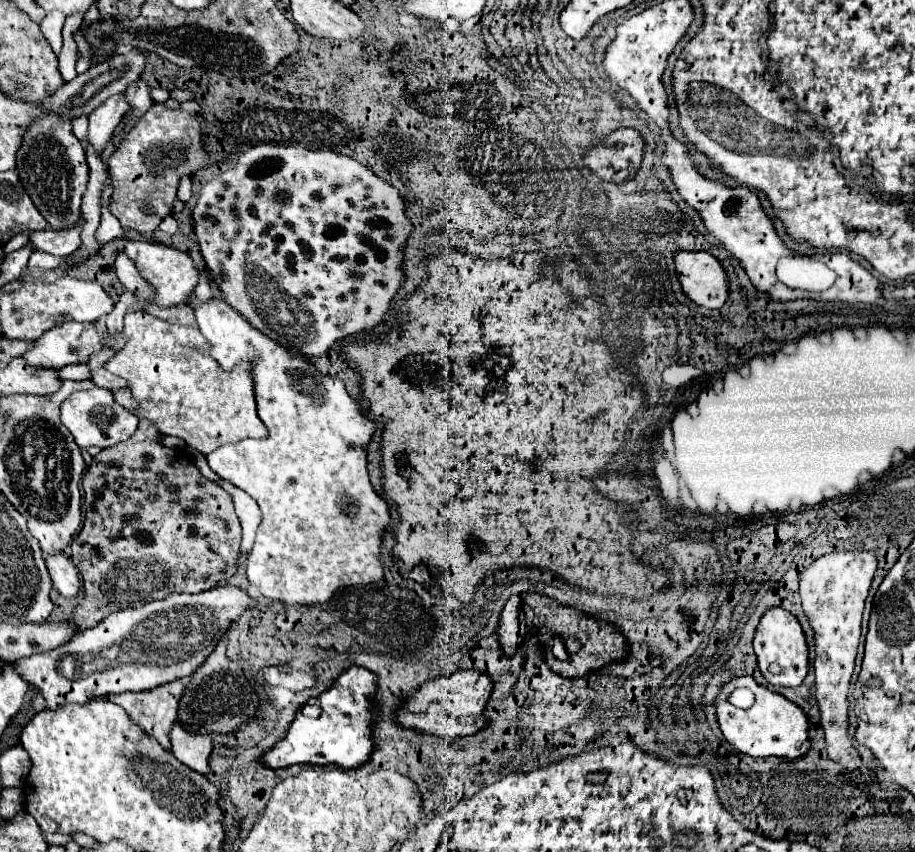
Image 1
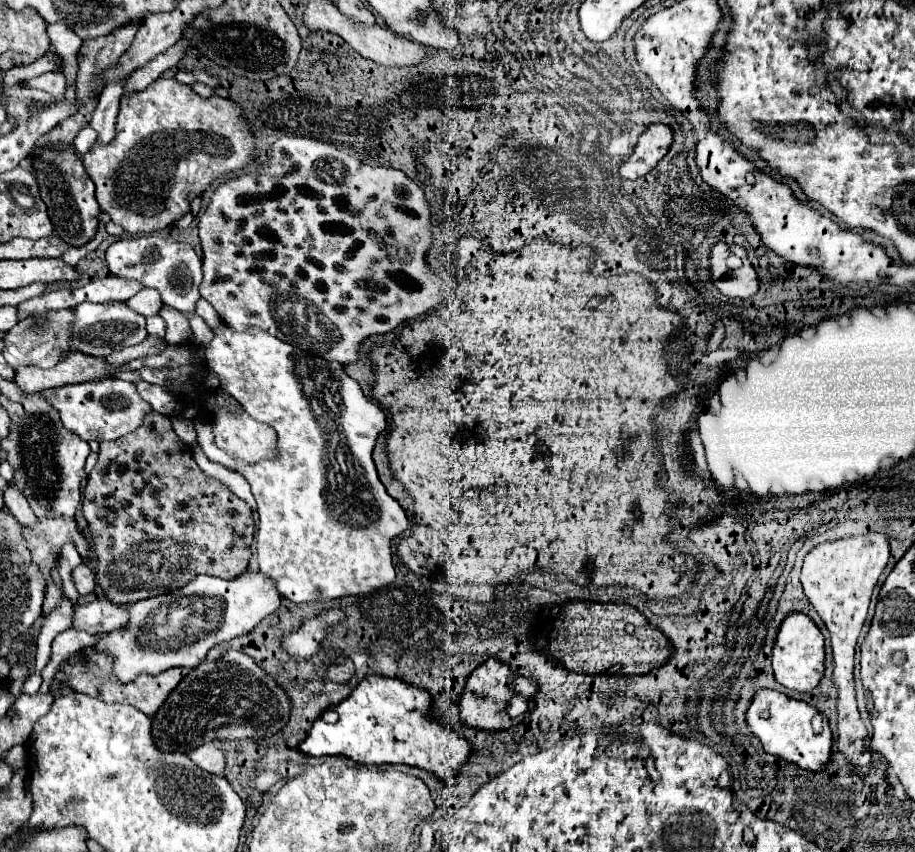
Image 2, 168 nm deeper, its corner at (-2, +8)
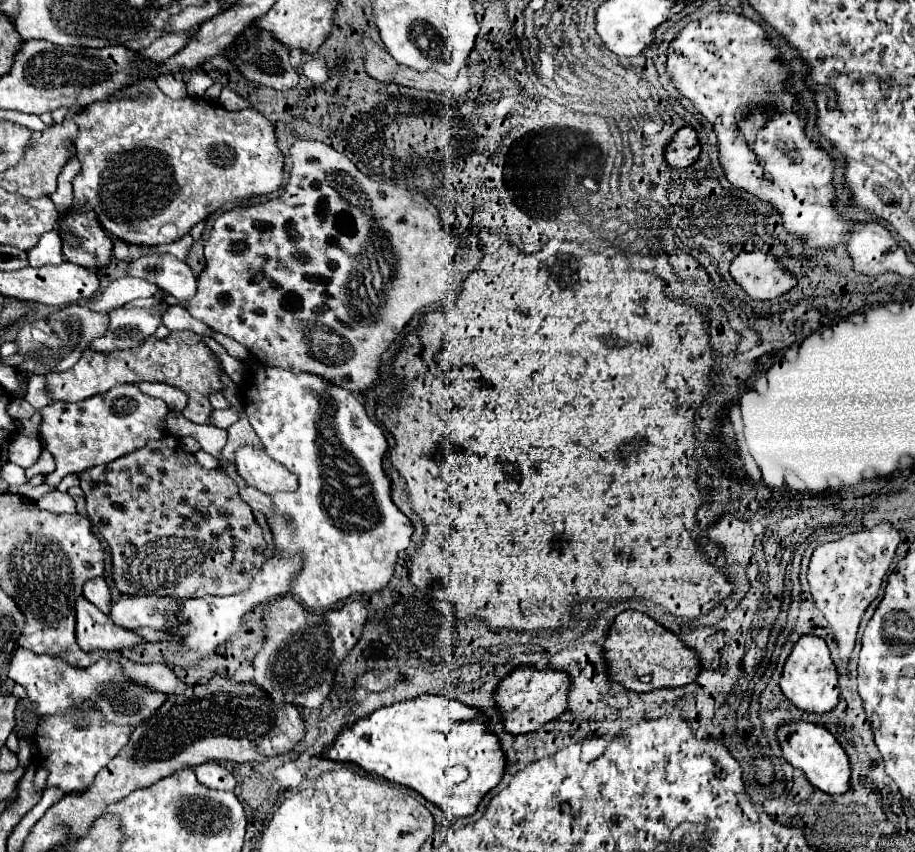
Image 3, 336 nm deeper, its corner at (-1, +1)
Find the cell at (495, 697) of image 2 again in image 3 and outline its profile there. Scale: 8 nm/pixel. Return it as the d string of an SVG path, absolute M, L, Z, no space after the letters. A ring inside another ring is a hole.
M517 667L511 675L507 675L499 683L495 691L495 701L505 717L505 729L513 735L533 733L541 725L559 719L569 707L569 697L567 697L569 689L571 689L571 679L563 671L551 667L547 667L545 671L539 671L535 667Z

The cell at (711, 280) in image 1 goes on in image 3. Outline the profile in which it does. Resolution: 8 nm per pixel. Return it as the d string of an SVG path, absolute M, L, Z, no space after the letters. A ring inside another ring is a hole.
M741 253L731 263L731 275L753 299L775 299L797 285L797 277L771 253Z

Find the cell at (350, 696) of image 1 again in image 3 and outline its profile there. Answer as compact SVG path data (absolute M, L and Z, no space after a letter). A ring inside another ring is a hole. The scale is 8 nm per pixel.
M421 695L417 699L393 703L389 707L375 711L371 717L361 719L355 725L347 727L337 737L333 747L325 751L325 757L335 761L353 761L369 773L377 773L389 781L405 785L417 791L429 803L443 809L449 817L473 815L477 811L479 801L485 797L485 793L489 793L493 787L499 785L505 771L505 753L495 733L487 727L487 717L475 707L467 707L463 703L451 703L451 699L441 695ZM455 765L463 765L469 769L467 781L461 783L445 781L445 771Z

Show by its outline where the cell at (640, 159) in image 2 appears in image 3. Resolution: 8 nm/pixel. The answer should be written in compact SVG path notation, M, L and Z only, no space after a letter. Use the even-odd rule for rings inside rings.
M683 127L679 133L675 133L671 145L665 149L665 159L669 167L689 167L699 159L701 143L697 139L695 127Z

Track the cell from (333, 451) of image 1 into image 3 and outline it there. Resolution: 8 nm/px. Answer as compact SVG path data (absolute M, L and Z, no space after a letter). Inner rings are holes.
M259 367L255 371L255 375L249 377L247 389L245 389L245 413L247 413L247 419L249 419L251 427L261 437L269 457L273 457L277 463L281 463L285 469L289 469L291 473L295 473L299 477L299 489L295 493L279 493L279 497L271 497L275 507L277 507L277 513L273 513L273 517L271 517L271 531L273 531L275 547L279 551L283 551L285 555L301 553L305 557L305 565L303 565L301 573L291 581L289 593L295 595L307 609L329 609L331 605L347 599L349 595L381 591L389 583L389 579L393 577L397 553L401 553L409 547L411 535L413 535L413 523L391 501L391 479L383 471L383 455L387 451L387 439L385 439L381 427L367 417L365 407L357 401L357 397L353 393L345 393L345 389L329 385L329 381L321 381L321 377L313 377L311 373L293 375L291 369L277 369L277 367ZM285 515L291 515L295 519L295 523L289 525L285 521Z

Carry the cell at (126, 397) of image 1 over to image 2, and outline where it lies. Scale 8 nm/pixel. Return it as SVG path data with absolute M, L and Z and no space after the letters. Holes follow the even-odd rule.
M150 412L146 414L142 426L114 442L102 442L100 444L100 452L98 452L98 462L92 468L92 472L88 474L88 484L84 490L84 500L82 500L82 512L84 518L88 520L88 528L90 528L90 536L92 536L92 548L96 554L96 580L104 592L104 596L114 602L114 604L132 604L132 602L140 602L144 598L150 596L160 596L160 594L168 594L172 590L178 590L180 586L184 586L190 578L198 576L198 574L208 574L208 576L218 576L222 580L230 580L236 578L238 574L242 574L248 566L248 558L250 558L250 546L254 540L254 516L252 510L248 508L248 504L244 500L240 500L236 494L232 494L230 490L226 490L226 486L222 486L220 482L216 482L214 478L208 478L206 474L202 474L202 470L198 468L198 464L192 458L192 448L186 446L176 432L172 430L170 418L158 412Z

